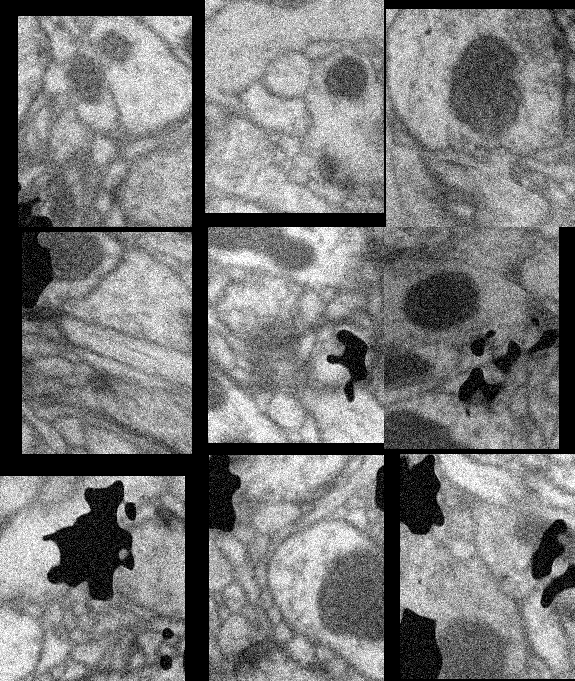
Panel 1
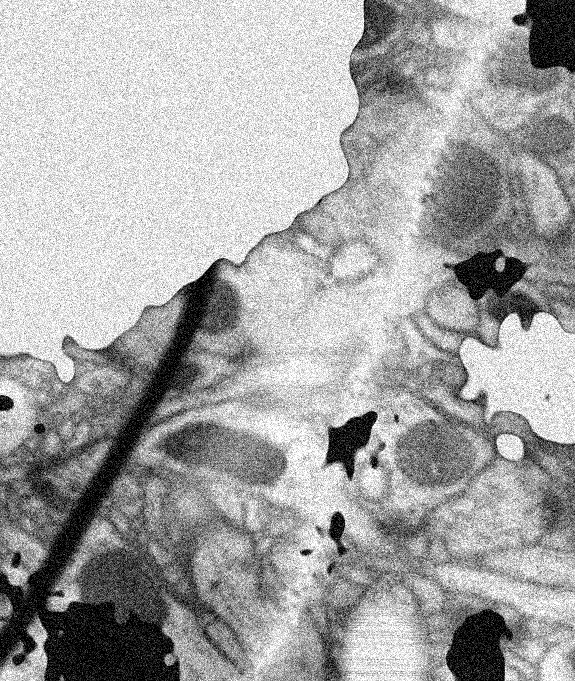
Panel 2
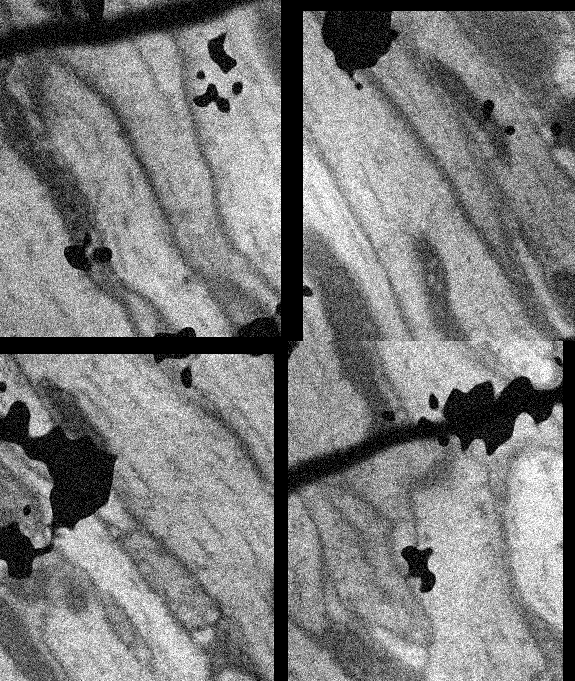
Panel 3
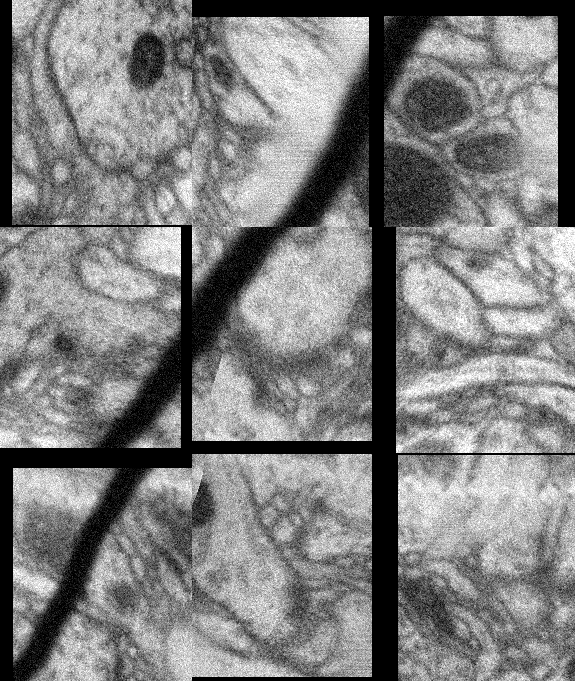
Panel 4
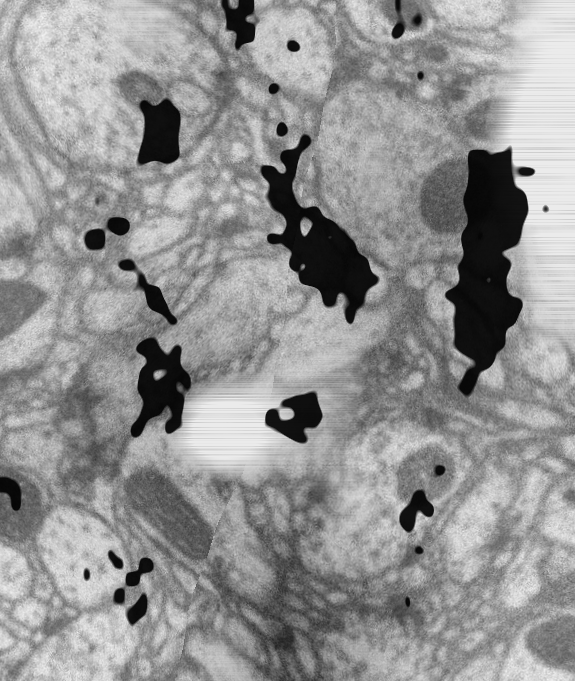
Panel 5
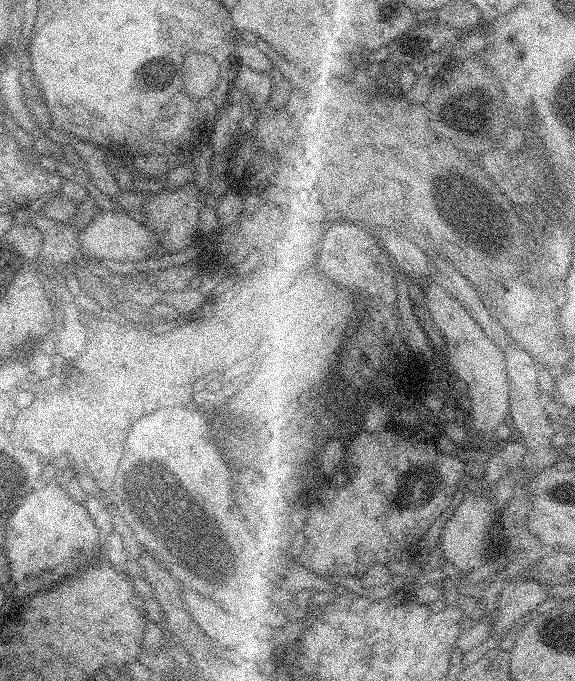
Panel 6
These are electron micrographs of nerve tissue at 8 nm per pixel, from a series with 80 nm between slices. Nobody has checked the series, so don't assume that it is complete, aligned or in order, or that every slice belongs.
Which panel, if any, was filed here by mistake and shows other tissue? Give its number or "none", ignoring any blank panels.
3

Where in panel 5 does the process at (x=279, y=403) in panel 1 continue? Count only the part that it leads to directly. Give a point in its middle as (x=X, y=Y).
(x=244, y=638)

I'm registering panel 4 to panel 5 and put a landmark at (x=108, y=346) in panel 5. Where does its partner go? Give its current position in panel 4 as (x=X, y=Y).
(x=106, y=361)

